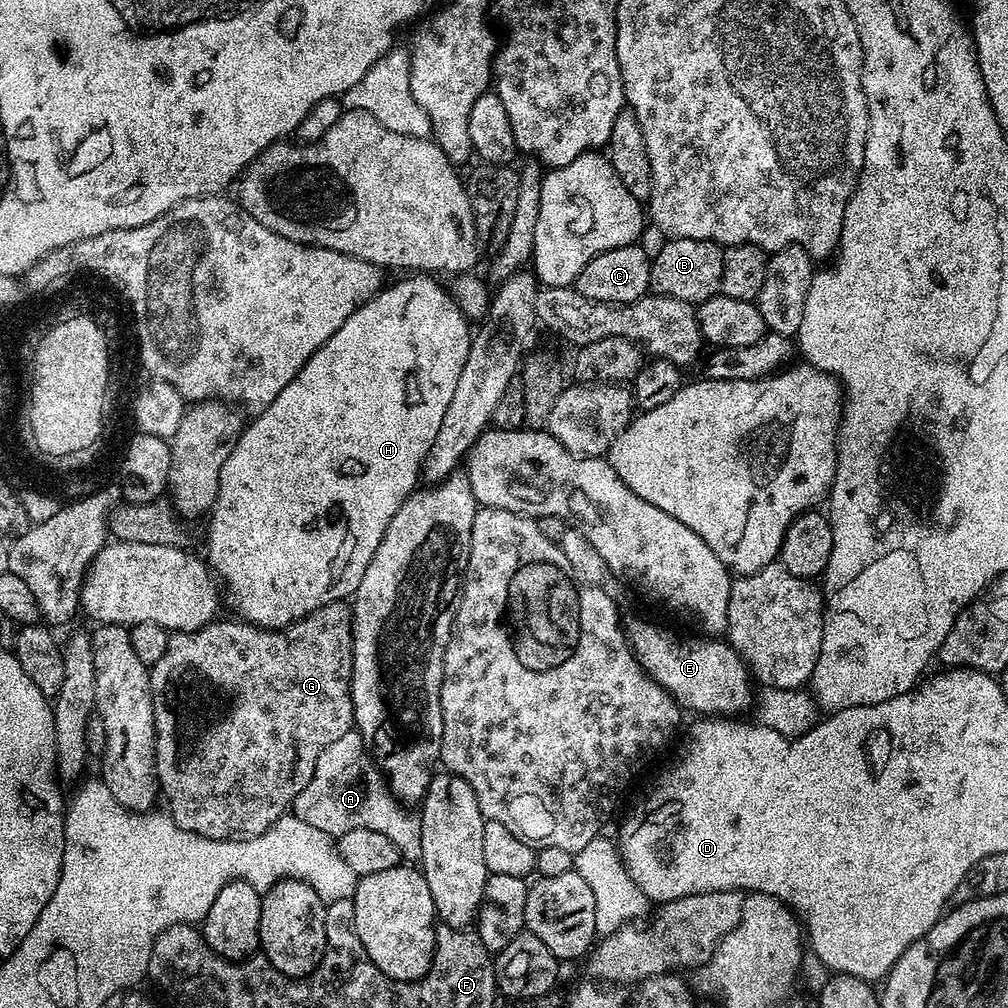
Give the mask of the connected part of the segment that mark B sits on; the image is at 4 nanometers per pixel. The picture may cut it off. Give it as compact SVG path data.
M668 238L658 256L651 261L650 288L655 295L678 298L687 304L699 306L720 292L724 248L713 240Z

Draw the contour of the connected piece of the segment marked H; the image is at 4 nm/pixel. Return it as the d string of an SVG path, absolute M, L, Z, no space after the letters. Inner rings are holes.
M431 275L405 276L408 276L405 280L400 280L389 288L388 285L381 287L371 300L365 300L343 320L342 326L334 330L330 339L306 361L302 370L298 370L296 377L278 396L268 406L259 409L249 424L247 421L246 427L236 438L232 453L222 466L216 503L210 513L212 521L208 524L206 560L222 585L226 604L237 612L233 613L241 621L256 624L259 628L284 628L332 600L351 597L370 558L374 558L374 550L378 550L394 514L417 487L416 476L418 480L426 454L438 434L438 426L442 426L442 414L446 414L450 398L454 398L454 386L458 386L458 374L462 374L462 366L466 366L474 336L470 328L468 332L470 321L460 311L459 304L432 281L435 279Z

